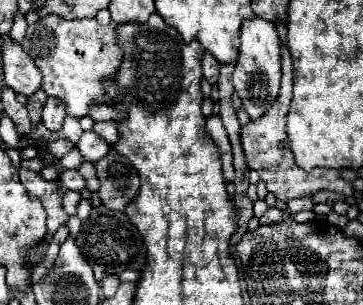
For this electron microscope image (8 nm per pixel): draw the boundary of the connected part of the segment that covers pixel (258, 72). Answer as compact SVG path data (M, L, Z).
M252 18L242 24L240 34L240 58L234 68L232 84L236 94L242 98L244 110L250 114L252 120L264 116L268 106L278 98L280 92L280 38L276 32L276 26L268 20Z

